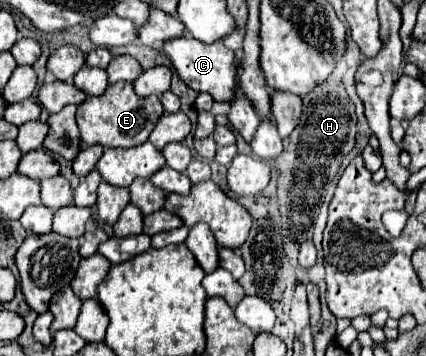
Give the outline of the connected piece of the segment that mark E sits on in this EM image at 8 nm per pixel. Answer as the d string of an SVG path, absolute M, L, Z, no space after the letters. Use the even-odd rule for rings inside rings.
M131 82L109 84L105 94L99 98L87 98L77 108L77 124L81 130L81 142L85 146L101 144L105 148L131 148L149 140L155 124L163 116L163 106L159 96L137 96Z

